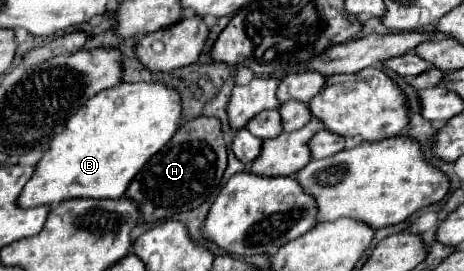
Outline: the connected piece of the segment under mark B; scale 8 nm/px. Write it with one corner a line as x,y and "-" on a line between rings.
120,83
112,89
100,91
92,99
88,99
72,119
64,125
62,133
54,135
50,147
44,151
42,159
36,163
30,181
24,185
16,205
22,209
38,207
38,205
54,205
64,199
118,199
124,195
132,177
140,171
140,167
160,151
168,139
176,133
178,119
182,107
180,97
174,89
168,89
162,83

